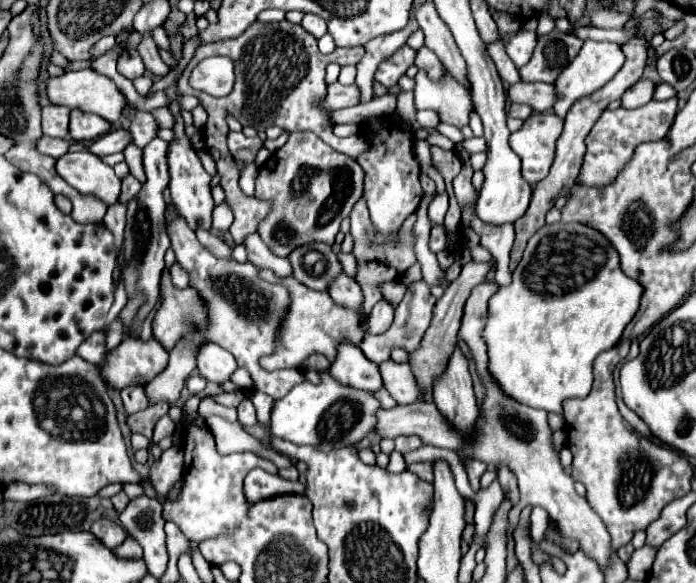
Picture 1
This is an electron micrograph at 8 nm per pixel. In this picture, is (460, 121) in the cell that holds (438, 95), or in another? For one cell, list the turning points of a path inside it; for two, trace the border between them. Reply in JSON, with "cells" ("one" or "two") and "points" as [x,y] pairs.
{"cells":"one","points":[[453,104]]}

